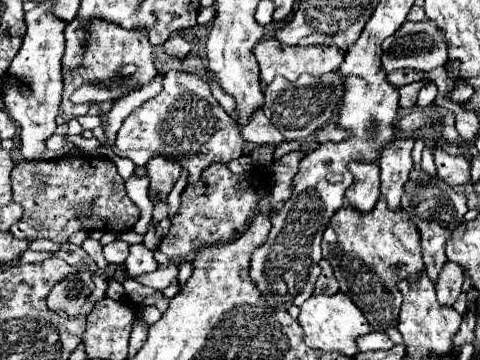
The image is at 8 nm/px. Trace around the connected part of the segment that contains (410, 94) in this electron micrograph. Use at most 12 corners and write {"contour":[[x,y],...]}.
{"contour":[[427,81],[403,85],[399,89],[401,107],[415,107],[417,93]]}

